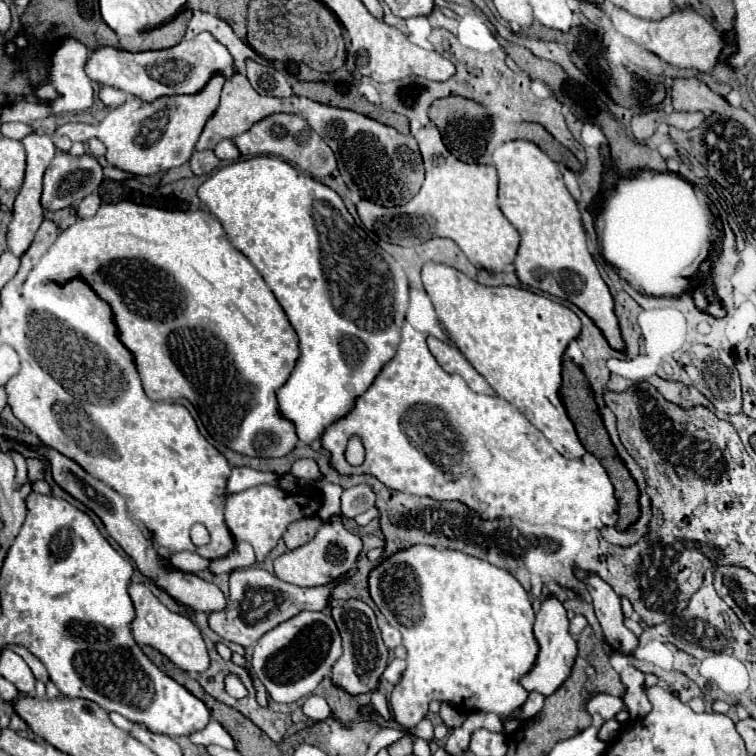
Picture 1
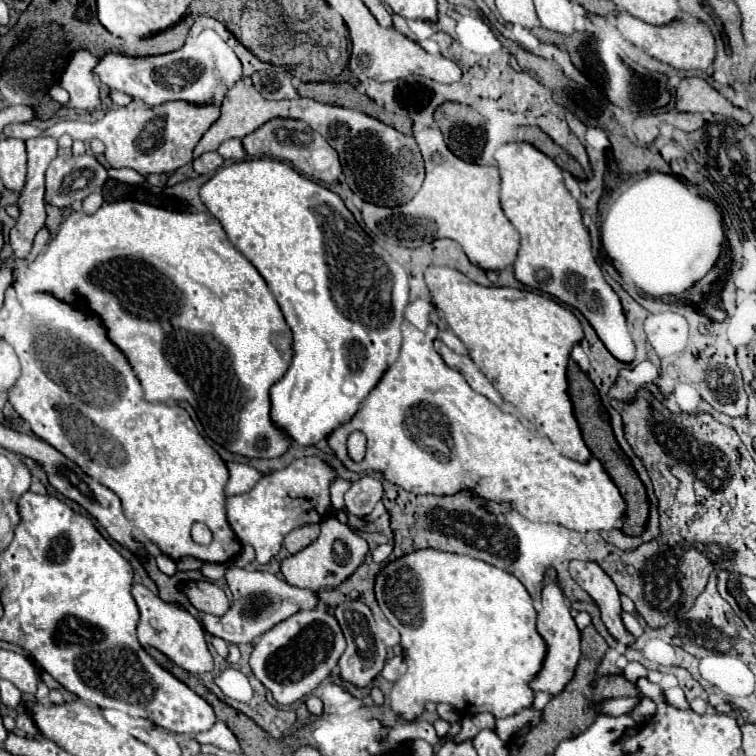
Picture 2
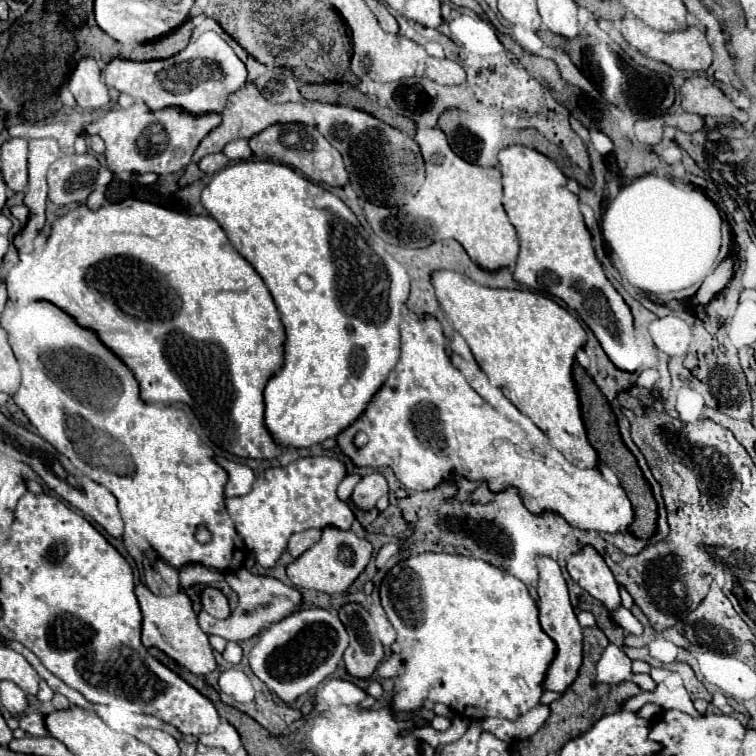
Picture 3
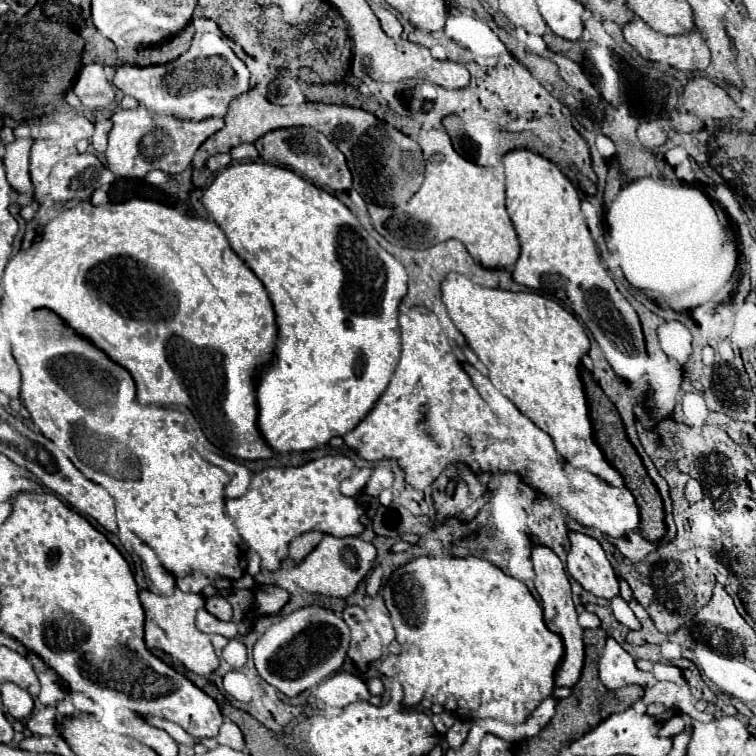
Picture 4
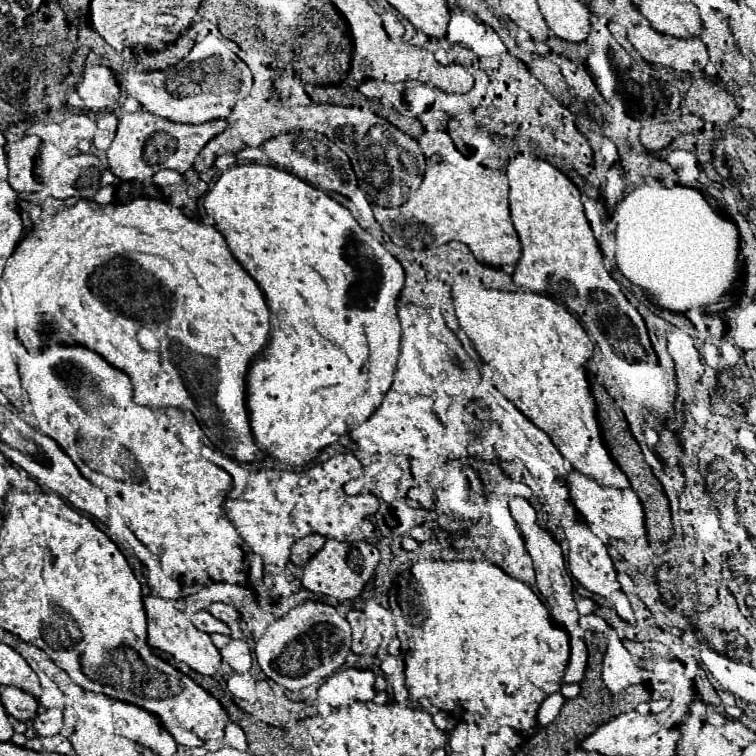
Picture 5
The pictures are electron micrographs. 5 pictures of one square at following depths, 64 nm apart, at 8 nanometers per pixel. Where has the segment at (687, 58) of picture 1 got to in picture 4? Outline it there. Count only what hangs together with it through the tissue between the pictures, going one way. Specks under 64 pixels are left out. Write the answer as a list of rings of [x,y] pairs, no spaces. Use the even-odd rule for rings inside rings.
[[[634,18],[634,20],[630,20],[628,24],[622,26],[622,32],[624,32],[624,40],[626,40],[638,54],[642,54],[646,60],[662,62],[662,64],[674,66],[676,70],[704,70],[704,68],[708,68],[708,64],[710,64],[708,48],[704,46],[704,40],[702,40],[702,36],[700,36],[696,30],[692,30],[692,32],[688,32],[688,34],[666,36],[666,34],[660,34],[660,32],[648,28],[640,18]]]

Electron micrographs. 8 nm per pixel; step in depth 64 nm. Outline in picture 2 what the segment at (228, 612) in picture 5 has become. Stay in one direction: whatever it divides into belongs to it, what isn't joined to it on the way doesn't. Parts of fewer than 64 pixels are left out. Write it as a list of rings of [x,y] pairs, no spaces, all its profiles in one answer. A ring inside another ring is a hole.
[[[206,580],[192,582],[188,586],[182,586],[182,590],[188,594],[190,602],[200,612],[210,612],[210,614],[216,614],[216,616],[224,616],[226,610],[230,608],[230,602],[228,602],[224,590],[220,590],[212,582],[206,582]]]

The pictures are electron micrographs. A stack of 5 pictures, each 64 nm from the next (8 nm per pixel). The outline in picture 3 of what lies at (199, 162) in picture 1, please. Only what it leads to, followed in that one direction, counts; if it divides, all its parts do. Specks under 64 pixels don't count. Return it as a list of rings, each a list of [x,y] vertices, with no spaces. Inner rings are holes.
[[[218,152],[218,154],[208,154],[208,156],[204,156],[198,166],[200,166],[202,172],[214,174],[214,172],[218,172],[220,168],[224,168],[226,164],[228,164],[228,158],[226,158],[222,152]]]

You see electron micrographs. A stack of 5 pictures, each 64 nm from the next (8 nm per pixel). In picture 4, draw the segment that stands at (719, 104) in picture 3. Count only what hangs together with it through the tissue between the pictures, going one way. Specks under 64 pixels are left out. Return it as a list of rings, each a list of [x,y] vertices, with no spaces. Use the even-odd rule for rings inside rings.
[[[696,76],[688,80],[682,92],[684,106],[688,112],[706,118],[742,118],[742,112],[734,104],[734,100],[726,94],[724,88],[712,84],[704,76]]]

